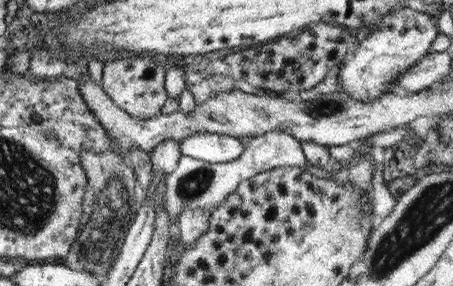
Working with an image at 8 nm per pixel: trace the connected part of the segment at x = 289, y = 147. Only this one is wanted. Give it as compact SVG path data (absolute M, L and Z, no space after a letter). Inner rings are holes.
M272 129L267 133L250 139L242 149L242 152L230 162L212 163L202 162L196 158L180 155L174 170L165 178L163 192L163 208L169 218L170 238L167 240L165 250L165 264L175 262L177 251L182 247L179 242L177 224L179 214L183 208L208 208L214 209L226 196L232 194L235 188L247 178L276 166L301 167L307 164L305 156L301 151L301 143L294 136L280 129Z

